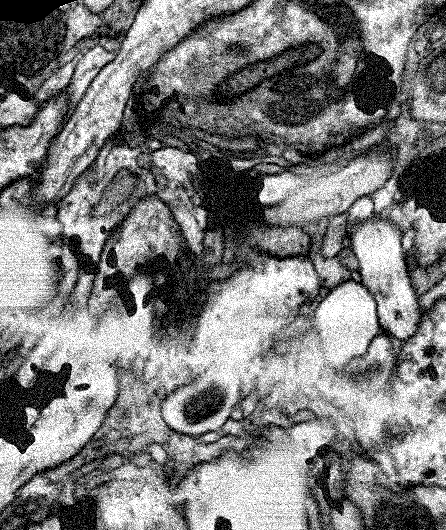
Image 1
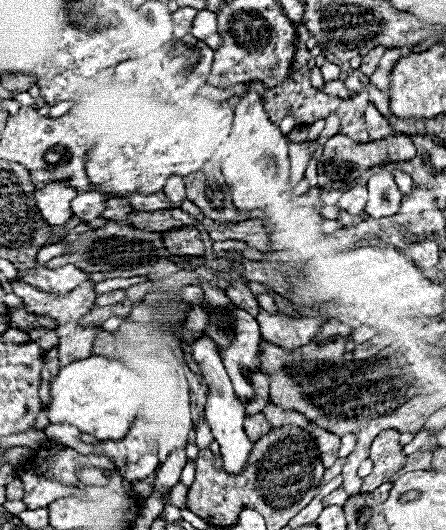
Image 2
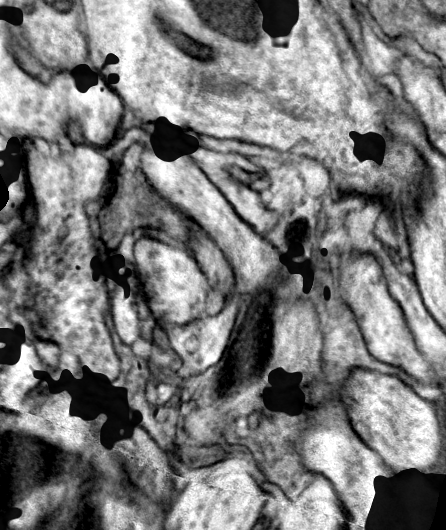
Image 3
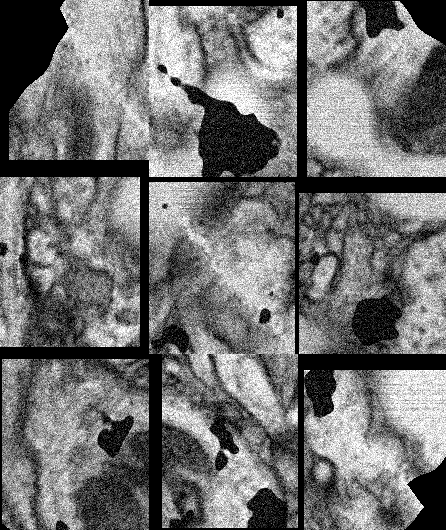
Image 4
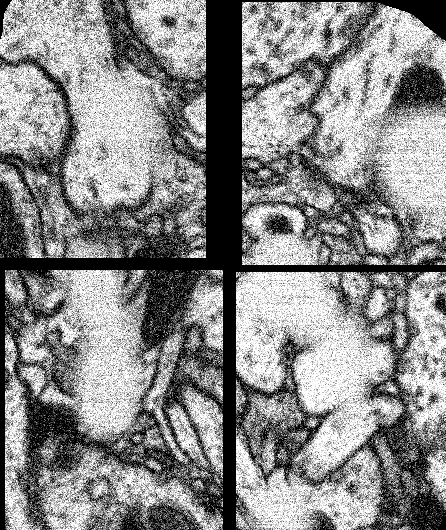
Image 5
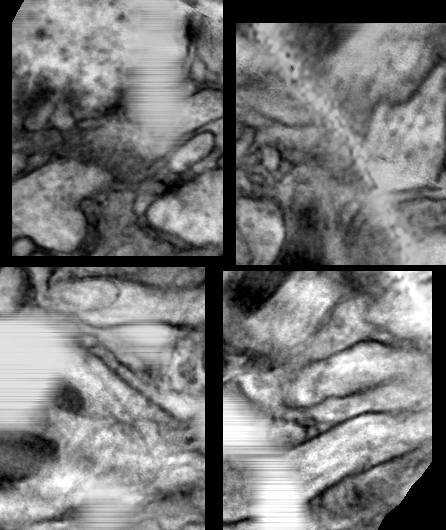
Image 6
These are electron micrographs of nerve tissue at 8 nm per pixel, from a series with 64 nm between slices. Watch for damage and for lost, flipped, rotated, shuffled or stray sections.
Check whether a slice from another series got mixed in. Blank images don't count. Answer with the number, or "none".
2

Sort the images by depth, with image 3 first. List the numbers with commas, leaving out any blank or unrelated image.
3, 6, 4, 5, 1

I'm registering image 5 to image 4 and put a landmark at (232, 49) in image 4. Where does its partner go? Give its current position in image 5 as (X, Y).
(174, 125)

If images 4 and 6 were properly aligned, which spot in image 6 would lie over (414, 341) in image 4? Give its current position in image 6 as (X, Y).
(89, 91)

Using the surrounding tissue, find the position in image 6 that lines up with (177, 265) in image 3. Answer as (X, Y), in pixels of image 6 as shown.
(190, 226)

